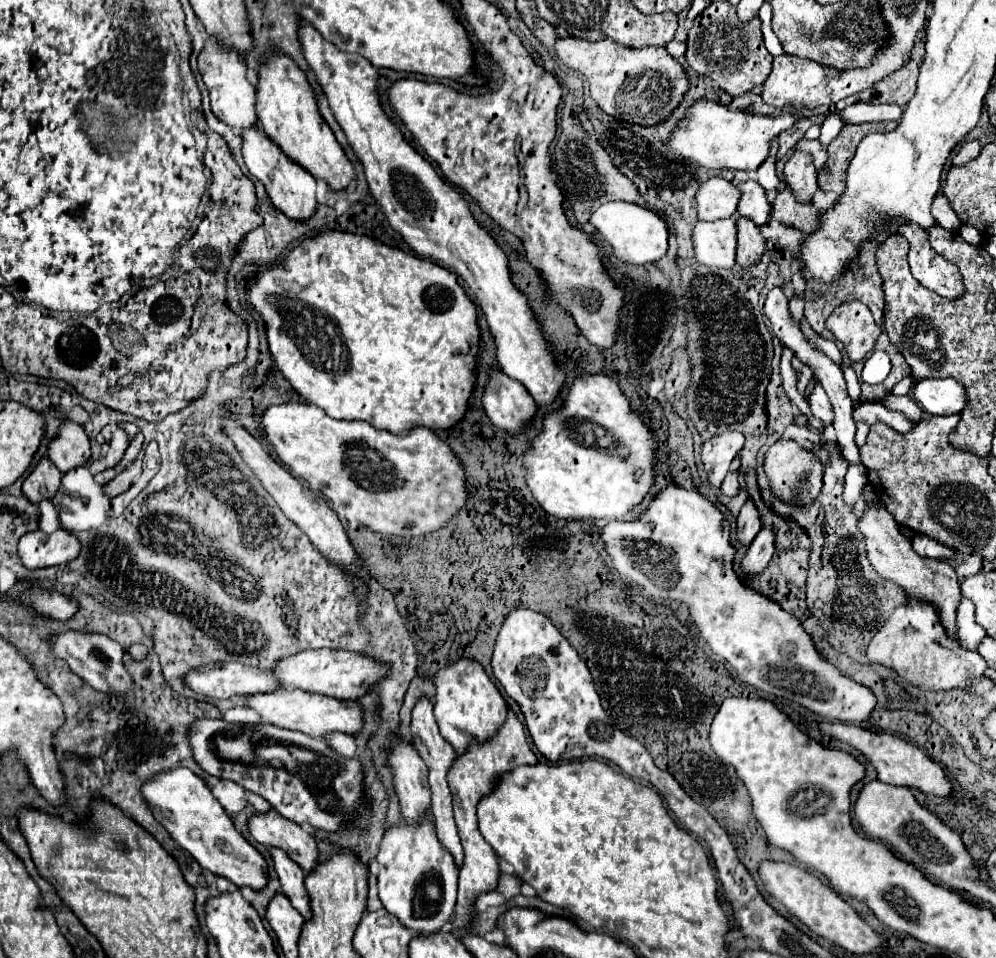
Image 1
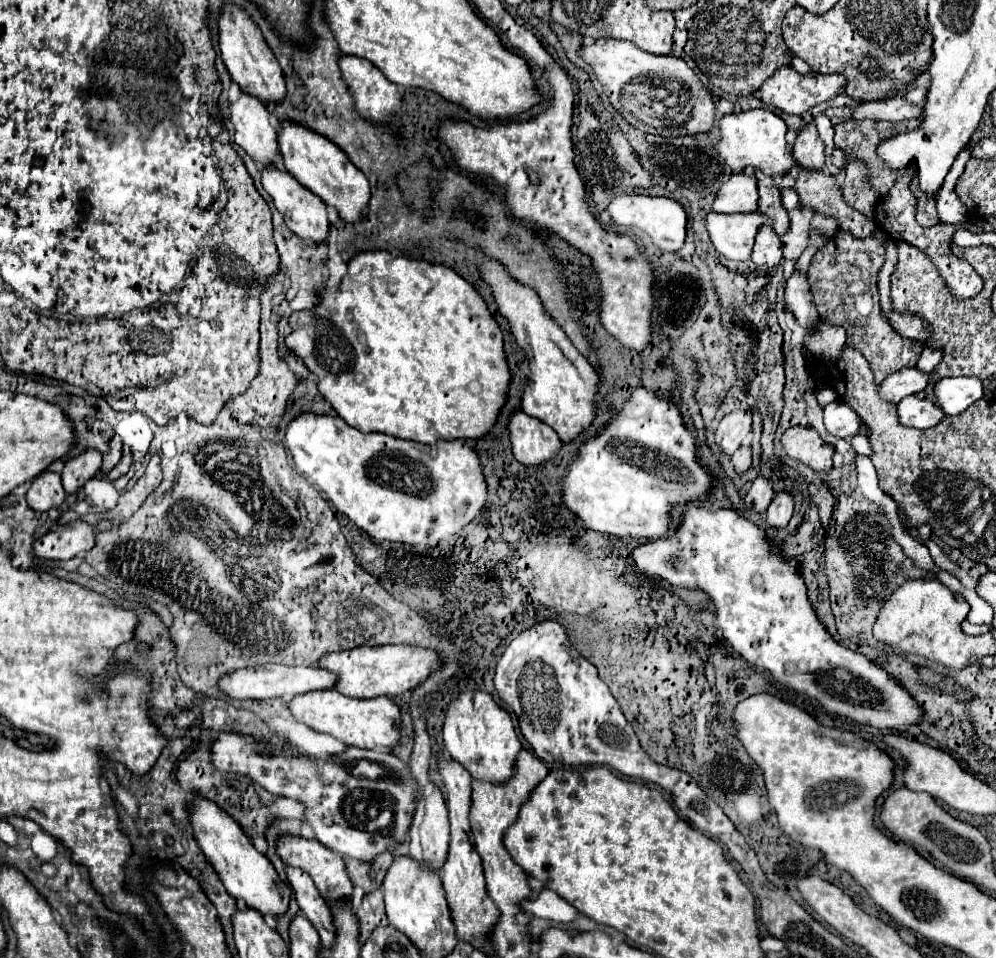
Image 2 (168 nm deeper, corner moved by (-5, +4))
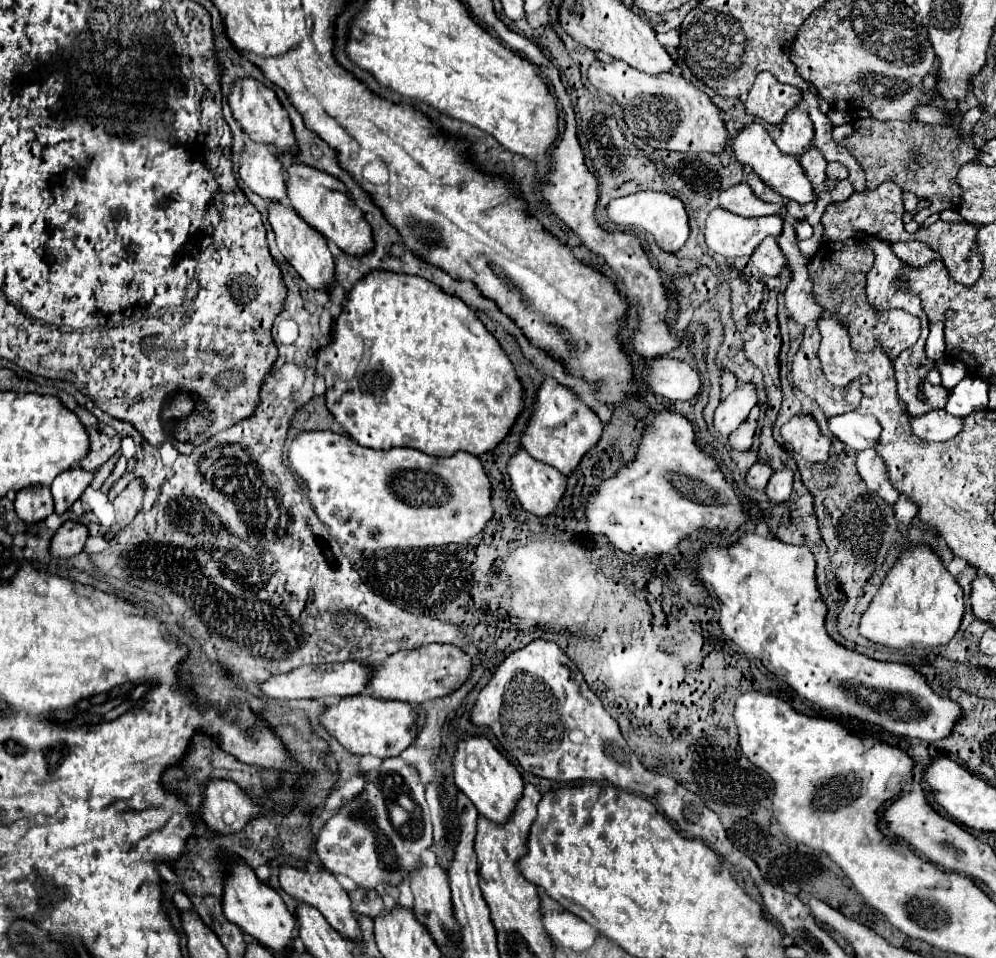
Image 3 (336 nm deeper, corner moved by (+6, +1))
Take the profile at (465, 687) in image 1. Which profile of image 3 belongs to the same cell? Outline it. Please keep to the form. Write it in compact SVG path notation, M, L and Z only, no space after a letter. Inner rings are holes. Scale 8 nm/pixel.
M471 735L459 741L451 765L457 787L475 803L477 811L495 823L505 823L505 819L513 813L517 799L521 799L523 779L517 767L507 761L507 757L503 757L487 737L481 735Z

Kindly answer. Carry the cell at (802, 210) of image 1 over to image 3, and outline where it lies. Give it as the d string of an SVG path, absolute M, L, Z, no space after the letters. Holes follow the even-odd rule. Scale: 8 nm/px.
M811 147L809 153L805 153L805 155L799 157L799 163L801 163L805 175L809 177L813 189L819 189L825 183L825 179L827 179L827 175L825 175L827 161L821 157L821 153L817 153L815 147Z

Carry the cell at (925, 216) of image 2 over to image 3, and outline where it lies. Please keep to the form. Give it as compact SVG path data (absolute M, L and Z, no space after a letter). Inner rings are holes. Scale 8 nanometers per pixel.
M853 119L841 127L833 127L833 139L843 145L863 167L867 175L867 189L879 187L883 181L895 181L903 191L915 193L919 201L929 201L929 207L919 209L913 221L923 225L933 213L943 209L955 209L959 203L959 187L955 175L961 165L975 161L977 147L971 137L959 141L957 129L951 125L925 125L919 121L877 121ZM919 149L921 159L915 163L911 151Z

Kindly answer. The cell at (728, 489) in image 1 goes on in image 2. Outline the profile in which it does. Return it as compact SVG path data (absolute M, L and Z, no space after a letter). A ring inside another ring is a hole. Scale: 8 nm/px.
M740 446L734 454L732 454L732 464L738 472L744 472L752 466L752 448L750 446Z

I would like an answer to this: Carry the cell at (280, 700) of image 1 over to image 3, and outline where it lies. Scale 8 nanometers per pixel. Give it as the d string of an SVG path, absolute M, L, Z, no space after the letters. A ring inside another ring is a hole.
M351 695L339 699L333 705L325 705L325 711L319 715L319 723L347 751L357 755L375 755L379 759L397 757L413 743L417 735L415 711L411 705L401 701L385 701L371 695Z

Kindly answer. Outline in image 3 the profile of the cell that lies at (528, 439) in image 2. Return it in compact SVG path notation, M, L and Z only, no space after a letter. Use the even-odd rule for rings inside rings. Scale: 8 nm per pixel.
M517 447L507 463L507 473L523 509L537 517L549 515L565 491L565 477L555 467L531 457L525 447Z

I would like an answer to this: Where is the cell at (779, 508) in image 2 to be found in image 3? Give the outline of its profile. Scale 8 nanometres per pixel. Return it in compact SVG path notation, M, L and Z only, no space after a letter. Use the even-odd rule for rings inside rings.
M777 471L771 475L767 487L765 487L765 493L769 497L771 503L775 505L781 505L789 499L789 493L791 493L791 485L793 485L793 473L791 471Z

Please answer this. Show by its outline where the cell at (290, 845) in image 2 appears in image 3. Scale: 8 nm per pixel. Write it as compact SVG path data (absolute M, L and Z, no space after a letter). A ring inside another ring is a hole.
M283 865L279 871L279 883L285 889L285 893L289 893L291 897L305 901L313 907L317 907L321 911L321 915L327 919L327 923L343 933L347 939L357 939L357 921L353 919L353 909L351 909L351 901L347 891L341 887L341 883L337 881L337 877L327 871L327 869L317 869L315 873L307 873L299 867L291 867L291 865Z

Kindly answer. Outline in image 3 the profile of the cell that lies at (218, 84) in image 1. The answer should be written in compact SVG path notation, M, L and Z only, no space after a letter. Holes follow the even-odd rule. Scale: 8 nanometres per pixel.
M251 143L253 153L243 147L239 157L239 177L241 181L267 201L281 201L285 197L283 165L277 153L261 143Z

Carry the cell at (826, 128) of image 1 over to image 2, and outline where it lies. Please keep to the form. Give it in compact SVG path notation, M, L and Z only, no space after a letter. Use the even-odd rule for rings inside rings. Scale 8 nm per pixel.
M894 96L890 100L876 100L876 102L858 104L852 112L852 118L854 120L874 118L874 120L898 122L898 120L906 120L906 118L920 118L922 108L924 106L908 102L904 96Z

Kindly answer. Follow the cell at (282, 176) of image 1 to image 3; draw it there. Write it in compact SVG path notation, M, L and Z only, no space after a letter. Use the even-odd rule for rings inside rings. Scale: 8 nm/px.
M269 201L267 213L269 213L269 223L277 237L277 247L283 253L283 257L295 267L295 271L305 279L307 285L311 285L313 289L329 289L329 285L335 279L335 275L333 275L335 265L333 265L333 255L327 249L327 239L323 235L319 235L319 231L315 231L285 201Z

